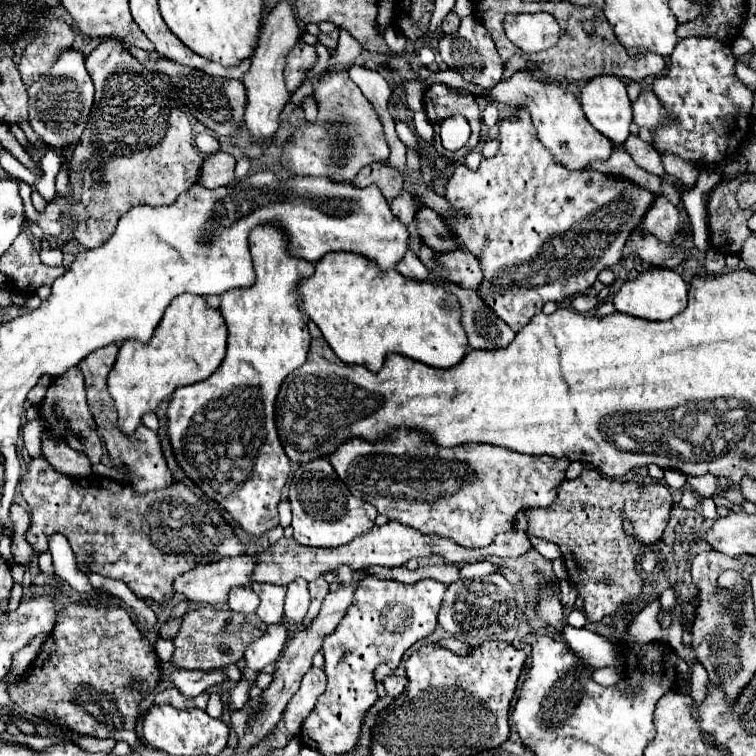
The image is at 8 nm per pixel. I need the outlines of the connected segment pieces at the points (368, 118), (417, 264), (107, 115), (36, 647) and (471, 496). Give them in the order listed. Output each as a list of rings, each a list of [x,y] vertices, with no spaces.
[[[332,68],[328,74],[316,80],[312,88],[318,104],[318,118],[316,122],[304,122],[298,126],[284,144],[280,164],[286,172],[292,176],[328,178],[330,182],[350,182],[364,166],[388,160],[390,148],[384,138],[384,126],[378,112],[348,78],[346,70]]]
[[[412,250],[406,252],[406,256],[400,260],[400,264],[396,266],[396,270],[402,274],[402,276],[408,276],[410,280],[418,280],[418,282],[424,282],[430,278],[430,270],[416,258],[416,254]]]
[[[104,40],[102,44],[98,44],[92,50],[92,54],[86,58],[86,68],[94,80],[96,96],[88,126],[82,138],[78,140],[74,156],[70,160],[68,176],[74,190],[72,200],[58,198],[44,212],[36,212],[30,200],[32,188],[26,182],[20,182],[20,196],[24,200],[26,218],[32,224],[36,224],[46,238],[58,236],[72,225],[74,220],[76,222],[74,238],[86,248],[98,248],[114,234],[120,216],[126,214],[130,208],[138,204],[150,204],[150,206],[172,204],[184,190],[198,184],[204,158],[194,146],[188,116],[180,110],[178,102],[172,98],[168,84],[164,84],[152,70],[146,70],[128,50],[122,48],[120,42]]]
[[[38,636],[28,648],[22,648],[22,650],[14,656],[12,666],[14,666],[14,670],[16,670],[18,674],[22,674],[24,668],[28,668],[28,664],[32,662],[32,658],[36,658],[36,654],[40,652],[40,646],[42,646],[44,640],[46,640],[46,636]]]
[[[394,430],[392,436],[380,442],[366,442],[360,438],[346,440],[334,454],[330,454],[330,462],[348,490],[356,498],[374,504],[378,514],[386,514],[394,522],[420,530],[420,534],[452,538],[460,546],[468,548],[484,548],[492,544],[498,534],[512,530],[518,510],[550,506],[556,500],[558,486],[566,480],[564,472],[570,464],[570,460],[556,460],[546,454],[520,454],[492,444],[462,444],[456,448],[442,448],[414,430]]]

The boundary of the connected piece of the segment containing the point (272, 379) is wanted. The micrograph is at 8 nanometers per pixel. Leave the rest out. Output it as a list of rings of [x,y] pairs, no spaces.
[[[272,222],[254,226],[248,236],[256,282],[252,288],[232,288],[222,294],[220,314],[228,326],[228,350],[220,368],[206,380],[180,386],[168,406],[168,434],[180,468],[222,508],[226,508],[234,520],[252,534],[262,534],[278,524],[278,502],[282,486],[290,472],[290,460],[282,450],[282,444],[274,426],[274,402],[282,380],[306,362],[306,354],[312,342],[308,332],[308,316],[298,308],[296,284],[314,274],[314,264],[288,254],[286,232]]]

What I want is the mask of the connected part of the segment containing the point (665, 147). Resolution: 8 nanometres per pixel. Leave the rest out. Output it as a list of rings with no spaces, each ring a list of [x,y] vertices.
[[[682,38],[674,52],[670,54],[670,70],[668,76],[654,78],[652,92],[668,110],[670,114],[676,114],[676,122],[668,122],[668,126],[658,126],[658,130],[652,132],[654,142],[652,146],[660,154],[674,154],[680,156],[686,162],[696,164],[698,168],[706,168],[712,164],[720,164],[726,156],[738,152],[740,142],[752,134],[752,108],[754,108],[754,90],[750,90],[742,80],[734,74],[734,56],[728,44],[714,40],[714,38]]]

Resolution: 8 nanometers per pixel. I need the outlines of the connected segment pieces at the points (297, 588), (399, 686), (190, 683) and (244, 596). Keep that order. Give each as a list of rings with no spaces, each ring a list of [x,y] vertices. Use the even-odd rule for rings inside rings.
[[[296,578],[288,584],[286,592],[286,604],[284,604],[284,618],[294,624],[302,624],[306,612],[310,606],[310,594],[308,594],[308,582],[304,578]]]
[[[386,676],[384,678],[384,688],[386,688],[386,694],[390,698],[396,698],[398,694],[402,694],[406,690],[406,676]]]
[[[170,668],[164,678],[174,684],[184,696],[198,696],[200,692],[204,692],[210,686],[222,684],[224,680],[228,680],[228,676],[224,674],[224,670],[210,670],[210,672],[200,672],[200,670],[180,670],[180,668]]]
[[[236,586],[230,590],[228,594],[228,606],[234,612],[242,612],[242,614],[250,614],[258,608],[258,594],[250,588],[250,586]]]

